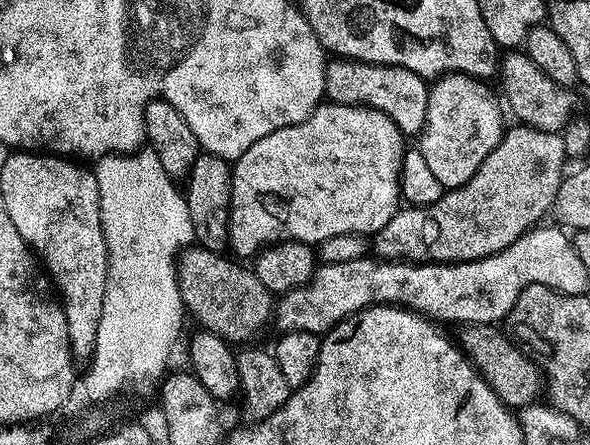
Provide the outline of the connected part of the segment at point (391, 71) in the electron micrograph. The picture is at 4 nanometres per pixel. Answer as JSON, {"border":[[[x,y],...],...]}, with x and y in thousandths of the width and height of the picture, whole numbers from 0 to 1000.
{"border":[[[559,130],[553,137],[551,222],[558,231],[608,234],[619,243],[644,247],[658,256],[664,274],[671,274],[688,310],[707,308],[722,279],[727,209],[729,200],[719,173],[685,148],[625,144],[585,130]]]}

